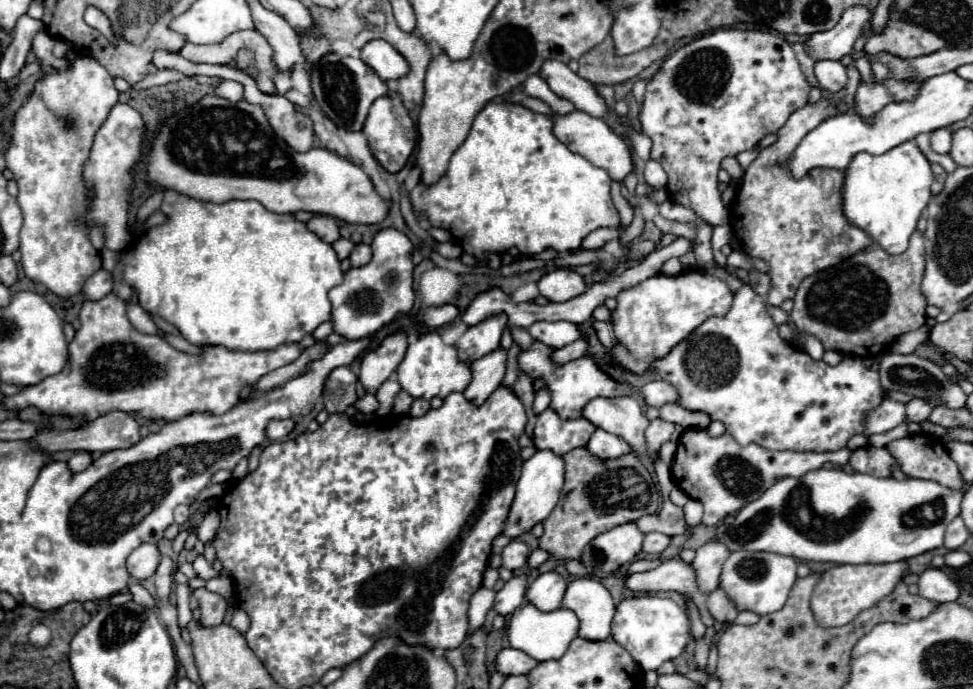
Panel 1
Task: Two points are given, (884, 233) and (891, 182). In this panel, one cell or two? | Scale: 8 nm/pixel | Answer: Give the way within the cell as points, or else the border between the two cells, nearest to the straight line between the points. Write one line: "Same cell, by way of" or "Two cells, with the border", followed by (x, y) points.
Same cell, by way of (892, 233), (891, 212)

